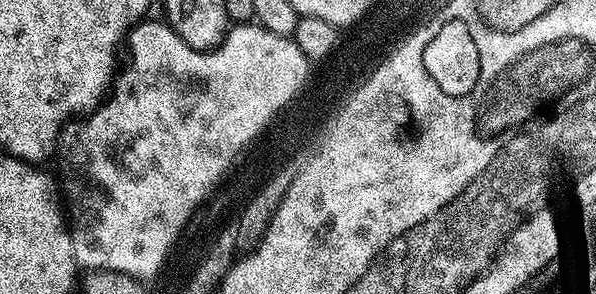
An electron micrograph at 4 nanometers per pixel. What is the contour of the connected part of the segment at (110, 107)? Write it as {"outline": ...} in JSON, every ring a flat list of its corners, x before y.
{"outline":[[144,19,135,25,127,33,125,41,125,52,131,57,127,60,127,65,122,65,121,71,116,75,113,81,113,91,104,99,103,103,95,109,94,112,76,119,74,122,68,122,63,125,62,132,59,133,59,143,57,145,57,160,59,156,59,176,58,183,61,185,61,196,65,201,65,212,69,217,69,231,71,234,71,245,75,255,76,265,83,270,113,270,114,272,123,272,127,276,136,278,154,278,159,275,166,262,171,249,174,248,179,239,179,231,182,233,187,226,187,220,193,213,196,200,207,192,208,185,212,185,215,177,223,171,224,165,231,160,232,153,249,136,254,136,267,117,283,104,284,100,291,95,295,87,299,87,299,82,303,80,305,54,289,36,278,36,269,30,259,27,258,23,234,25,224,36,217,48,209,52,198,52,195,48,190,48,188,44,176,34,171,25,162,19,151,20]]}

